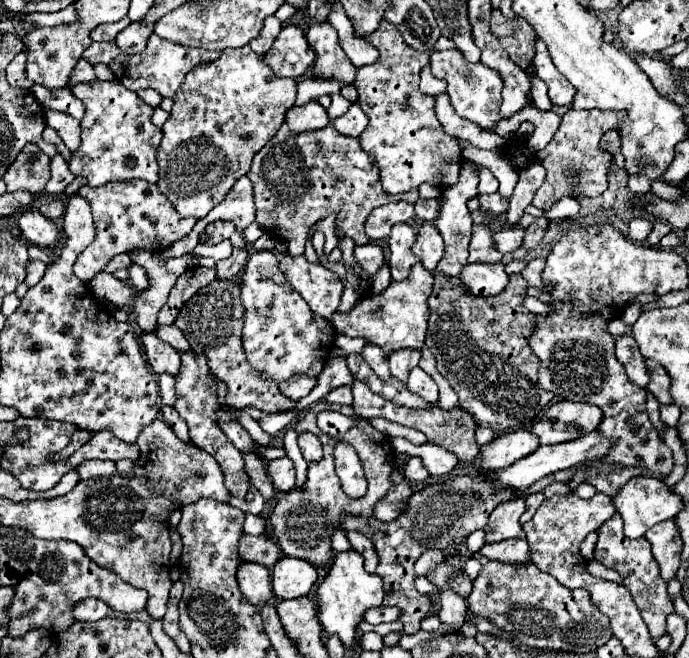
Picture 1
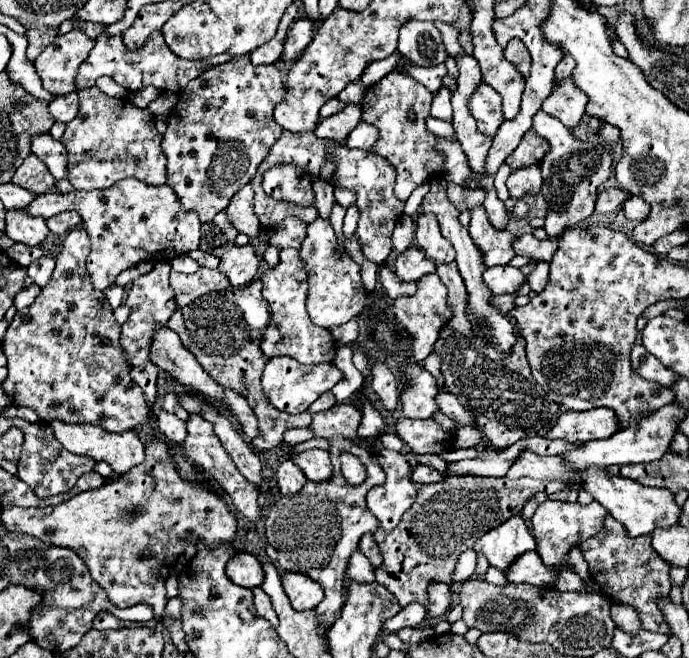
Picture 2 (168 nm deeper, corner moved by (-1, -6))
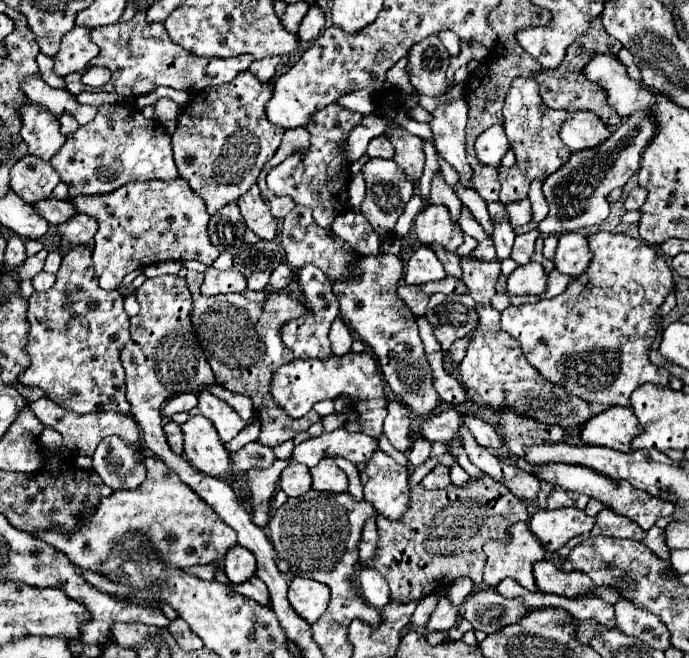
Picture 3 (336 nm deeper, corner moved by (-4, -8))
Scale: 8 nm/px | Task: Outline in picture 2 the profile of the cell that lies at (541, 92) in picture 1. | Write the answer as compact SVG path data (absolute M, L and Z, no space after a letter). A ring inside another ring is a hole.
M539 110L533 116L533 130L539 136L545 136L551 144L551 152L545 156L541 166L543 172L543 196L549 206L545 216L545 232L549 238L559 236L567 228L573 228L581 220L589 218L595 210L597 188L611 178L611 168L615 158L611 154L611 146L599 140L579 140L575 138L559 120L553 120L549 114Z

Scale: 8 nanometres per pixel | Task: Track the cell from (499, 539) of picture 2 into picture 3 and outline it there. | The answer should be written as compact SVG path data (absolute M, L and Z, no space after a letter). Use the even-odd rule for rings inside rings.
M516 522L508 528L508 538L506 540L496 540L496 542L486 542L484 544L484 554L488 556L486 566L484 566L484 582L488 586L496 586L504 578L514 578L528 590L536 590L536 582L532 576L532 564L536 560L544 558L544 548L542 544L532 536L528 530L526 522Z

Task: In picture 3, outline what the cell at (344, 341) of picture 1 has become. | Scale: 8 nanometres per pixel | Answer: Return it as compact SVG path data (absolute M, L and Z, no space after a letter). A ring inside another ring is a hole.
M420 246L416 252L412 252L412 256L404 268L406 284L422 284L428 280L440 280L444 276L446 276L446 272L444 272L440 260L436 258L434 250L428 246Z

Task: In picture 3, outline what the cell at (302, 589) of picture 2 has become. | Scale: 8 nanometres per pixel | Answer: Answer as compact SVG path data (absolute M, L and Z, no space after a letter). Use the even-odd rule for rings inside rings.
M294 576L290 590L288 590L288 600L290 600L292 608L296 610L296 614L312 624L326 610L328 600L330 600L330 590L328 590L328 586L324 586L316 580Z

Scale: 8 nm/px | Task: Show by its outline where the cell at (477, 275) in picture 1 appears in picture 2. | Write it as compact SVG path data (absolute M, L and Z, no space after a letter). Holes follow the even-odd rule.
M493 266L485 270L483 280L489 286L489 290L497 296L497 294L519 292L519 288L527 282L527 276L521 270L511 268L511 266Z

